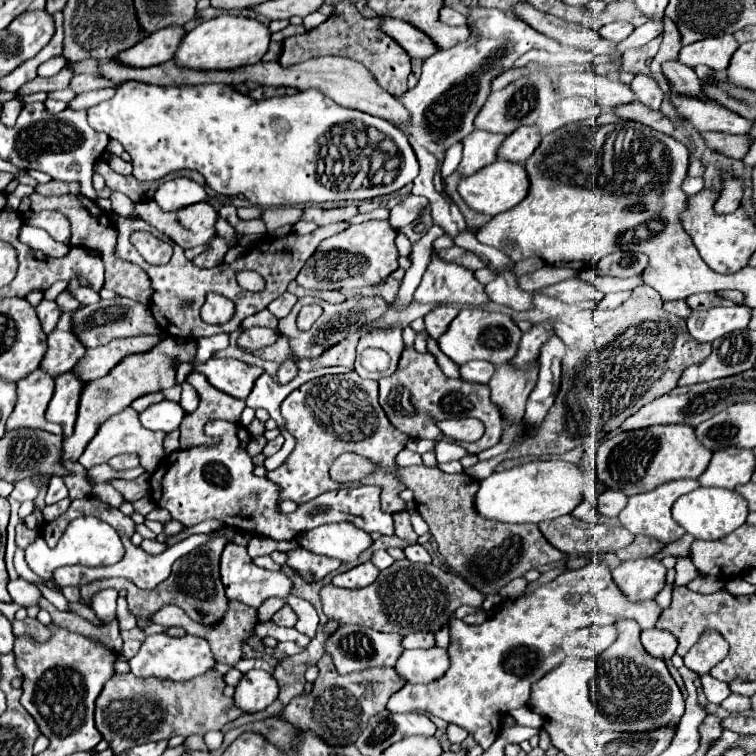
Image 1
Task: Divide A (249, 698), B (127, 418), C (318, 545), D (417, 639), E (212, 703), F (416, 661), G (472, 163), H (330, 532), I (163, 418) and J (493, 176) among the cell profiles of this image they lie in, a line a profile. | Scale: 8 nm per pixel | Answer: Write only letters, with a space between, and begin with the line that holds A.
A
B
C H
D
E
F
G
I
J

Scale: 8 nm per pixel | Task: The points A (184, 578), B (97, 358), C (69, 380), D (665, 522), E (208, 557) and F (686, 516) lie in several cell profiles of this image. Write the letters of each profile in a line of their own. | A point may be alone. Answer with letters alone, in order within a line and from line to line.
A E
B
C
D
F

